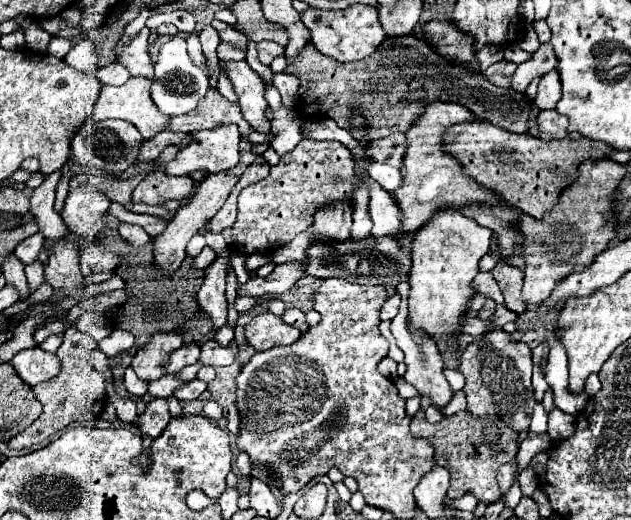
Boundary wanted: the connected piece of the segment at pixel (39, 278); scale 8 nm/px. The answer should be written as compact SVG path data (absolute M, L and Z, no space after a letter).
M34 261L34 263L26 265L24 271L26 271L26 279L28 279L28 285L30 285L30 293L32 293L32 291L36 291L36 287L44 281L42 263L40 261Z

